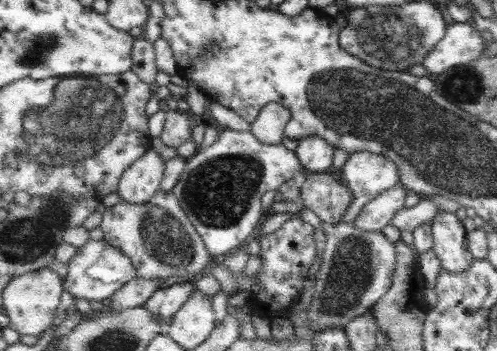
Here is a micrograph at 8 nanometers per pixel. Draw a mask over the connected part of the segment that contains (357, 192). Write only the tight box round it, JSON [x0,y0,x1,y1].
[335,151,399,222]

